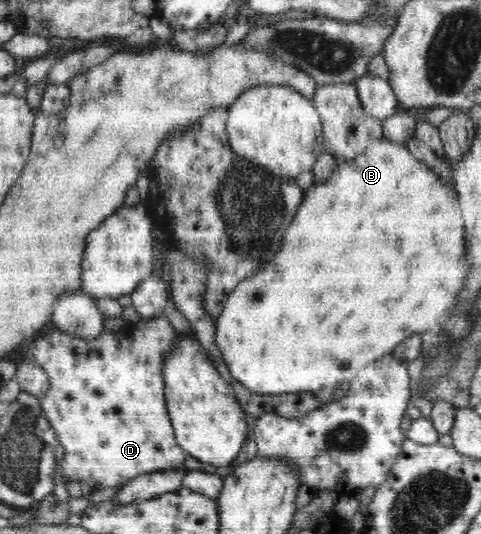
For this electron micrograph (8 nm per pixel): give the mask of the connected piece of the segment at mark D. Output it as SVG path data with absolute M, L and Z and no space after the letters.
M166 316L140 321L140 331L136 331L134 337L108 331L100 333L96 339L82 339L72 336L69 331L49 331L44 337L34 340L25 355L26 360L42 366L50 378L48 391L39 401L42 402L44 418L54 428L66 453L58 462L52 493L59 502L67 505L70 502L64 486L68 481L86 481L92 491L97 491L128 485L144 473L184 467L187 454L175 438L167 412L162 373L163 363L173 348L177 333Z

